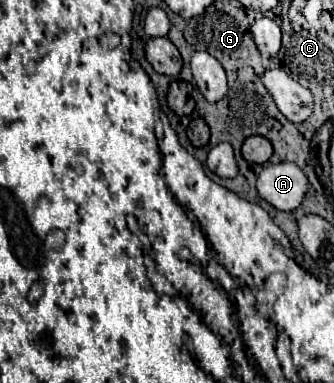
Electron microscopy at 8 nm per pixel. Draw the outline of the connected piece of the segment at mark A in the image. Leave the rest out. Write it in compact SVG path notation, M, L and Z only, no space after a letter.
M280 162L280 164L266 166L258 174L256 188L258 194L264 200L268 200L274 208L290 212L302 204L310 184L304 170L298 164Z

